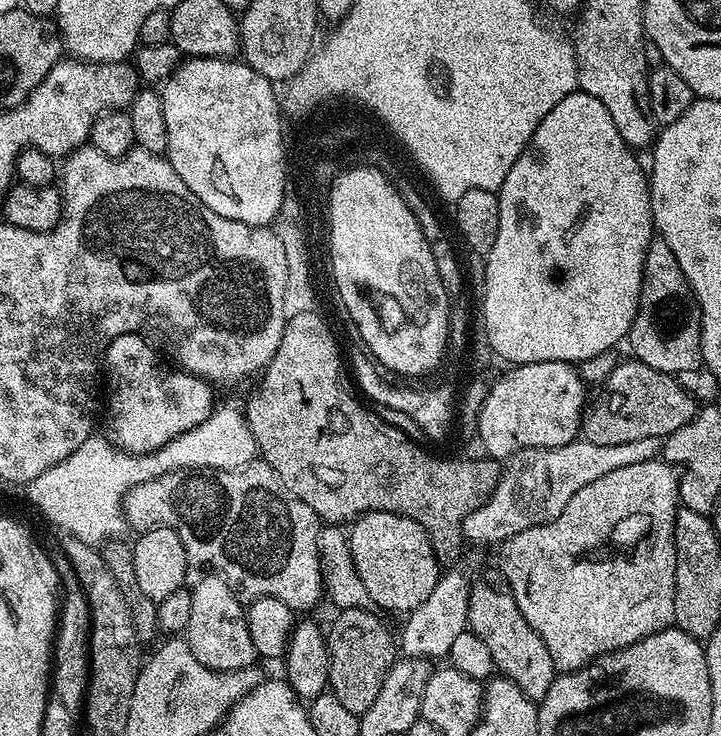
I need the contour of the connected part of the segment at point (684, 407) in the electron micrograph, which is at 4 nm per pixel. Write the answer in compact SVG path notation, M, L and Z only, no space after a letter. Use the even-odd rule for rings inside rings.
M628 358L625 364L618 365L605 378L600 401L593 408L591 405L590 411L583 417L583 439L594 442L594 446L618 446L622 442L638 442L642 438L667 438L674 434L674 430L689 424L698 411L695 398L676 380L679 379L673 373L654 370L654 366L646 366L641 360Z

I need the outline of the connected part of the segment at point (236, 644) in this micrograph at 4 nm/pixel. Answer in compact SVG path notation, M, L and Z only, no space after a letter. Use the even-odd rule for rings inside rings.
M204 574L190 591L190 622L186 629L186 641L194 657L203 666L215 671L238 671L257 663L254 642L250 642L248 617L241 597L233 592L232 587L222 576Z

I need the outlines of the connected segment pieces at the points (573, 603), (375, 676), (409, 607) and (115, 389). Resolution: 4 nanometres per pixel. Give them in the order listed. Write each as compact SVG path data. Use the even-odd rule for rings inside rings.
M663 458L650 462L637 462L635 466L622 466L603 478L590 482L590 486L582 486L570 502L566 502L566 510L558 514L549 524L539 524L530 530L522 530L522 534L514 534L514 538L505 540L500 552L499 571L504 573L506 582L512 591L514 602L518 602L518 610L522 610L522 618L530 622L532 629L539 634L542 642L546 642L546 650L550 650L557 673L573 672L586 666L591 660L605 656L608 652L617 652L650 634L660 632L675 621L674 614L674 574L676 573L676 547L674 546L674 524L676 510L680 504L680 478L677 469Z
M345 608L335 613L336 621L326 632L330 674L328 687L336 695L338 702L346 706L355 716L361 717L370 709L386 674L398 659L398 644L392 641L392 632L383 620L383 615L366 608ZM380 615L380 616L375 616Z
M369 510L365 516L358 516L351 521L347 538L354 566L362 578L362 586L366 586L366 594L370 594L377 609L385 608L380 609L385 613L412 613L438 585L442 565L434 554L426 530L422 530L418 522L402 514Z
M122 334L114 338L104 352L102 368L106 376L108 372L106 436L124 452L156 452L166 446L166 442L206 422L214 410L213 385L200 376L169 366L161 353L142 336Z

